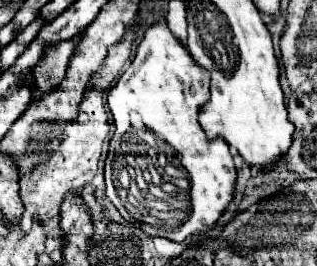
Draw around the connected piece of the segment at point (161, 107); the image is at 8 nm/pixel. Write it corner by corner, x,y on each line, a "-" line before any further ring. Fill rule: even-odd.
165,22
147,28
131,66
107,94
117,132
105,160
105,164
115,164
113,168
105,168
105,194
127,222
137,228
143,224
159,228
163,236
171,234
169,238
179,244
191,234
215,226
235,194
237,170
229,146
223,140
209,142
197,120
205,100
209,100
209,74
195,64
-
131,116
137,116
149,132
157,132
157,136
177,152
179,164
185,168
183,176
181,172
159,172
159,182
153,182
151,172
139,166
141,156
123,156
121,136
129,132
129,124
133,124
-
181,178
185,178
187,184
181,182
-
167,182
171,182
171,186
167,186

